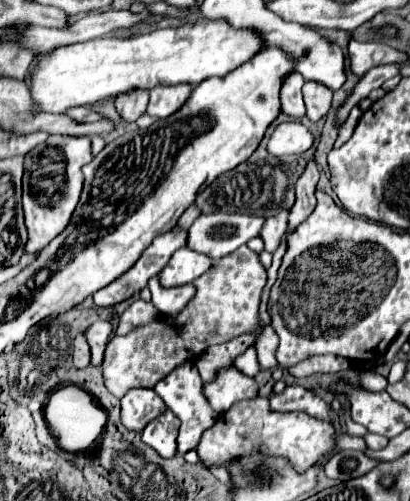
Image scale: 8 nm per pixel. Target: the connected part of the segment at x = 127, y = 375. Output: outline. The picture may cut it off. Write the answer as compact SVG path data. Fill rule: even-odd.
M247 245L219 259L211 271L201 275L195 285L195 295L189 305L175 316L160 314L149 325L139 325L127 335L113 335L103 359L105 387L111 395L123 397L133 387L153 389L173 369L185 361L195 361L209 345L225 343L241 333L253 331L259 323L259 299L267 281L267 271Z

